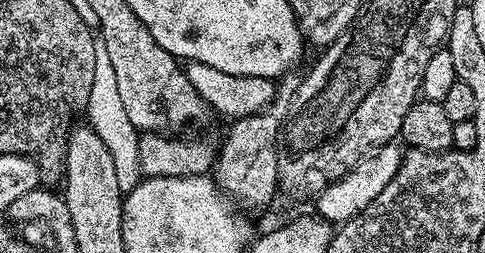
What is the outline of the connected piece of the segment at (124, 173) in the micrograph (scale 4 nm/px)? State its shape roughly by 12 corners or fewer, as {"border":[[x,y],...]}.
{"border":[[94,44],[87,123],[116,161],[118,184],[142,178],[127,117],[106,44]]}

